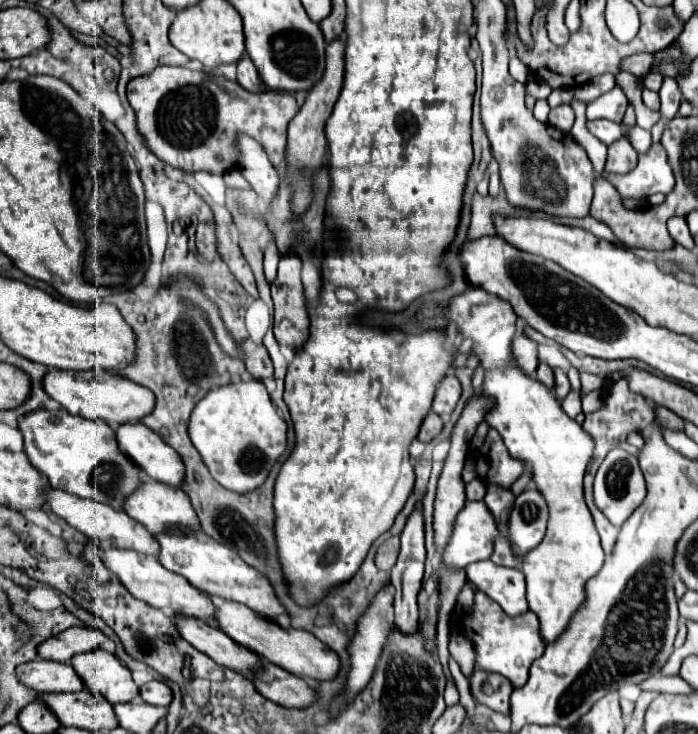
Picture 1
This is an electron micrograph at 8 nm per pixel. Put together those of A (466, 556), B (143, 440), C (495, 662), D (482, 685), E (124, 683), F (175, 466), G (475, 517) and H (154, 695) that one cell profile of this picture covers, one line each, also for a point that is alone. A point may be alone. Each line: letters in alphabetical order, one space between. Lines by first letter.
A G
B F
C
D
E
H

